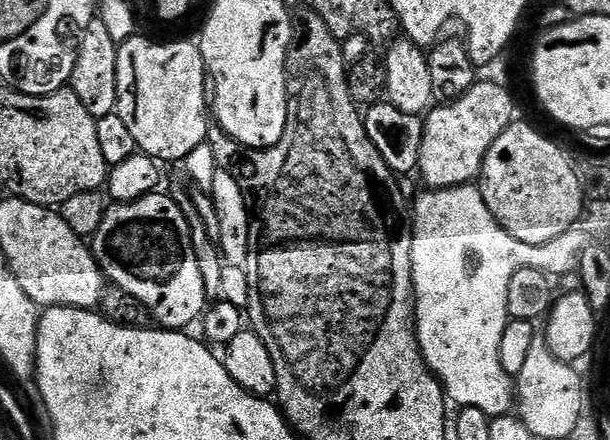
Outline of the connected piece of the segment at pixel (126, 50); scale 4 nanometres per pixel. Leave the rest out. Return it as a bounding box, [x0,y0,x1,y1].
[115,37,210,164]

